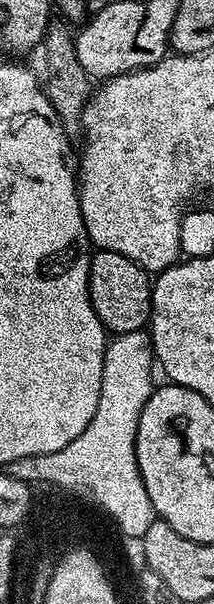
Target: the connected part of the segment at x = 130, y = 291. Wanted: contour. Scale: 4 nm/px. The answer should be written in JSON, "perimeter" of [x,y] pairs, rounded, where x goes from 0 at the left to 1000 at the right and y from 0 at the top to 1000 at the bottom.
{"perimeter":[[[449,416],[416,440],[416,493],[505,551],[664,550],[706,528],[710,459],[584,421]]]}

